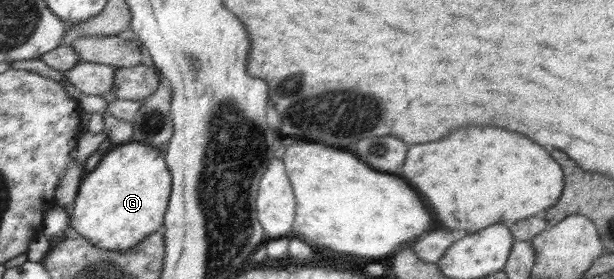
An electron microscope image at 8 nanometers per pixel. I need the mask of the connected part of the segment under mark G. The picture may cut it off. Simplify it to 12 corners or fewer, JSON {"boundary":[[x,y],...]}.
{"boundary":[[136,141],[84,176],[73,232],[126,252],[162,228],[164,151]]}

